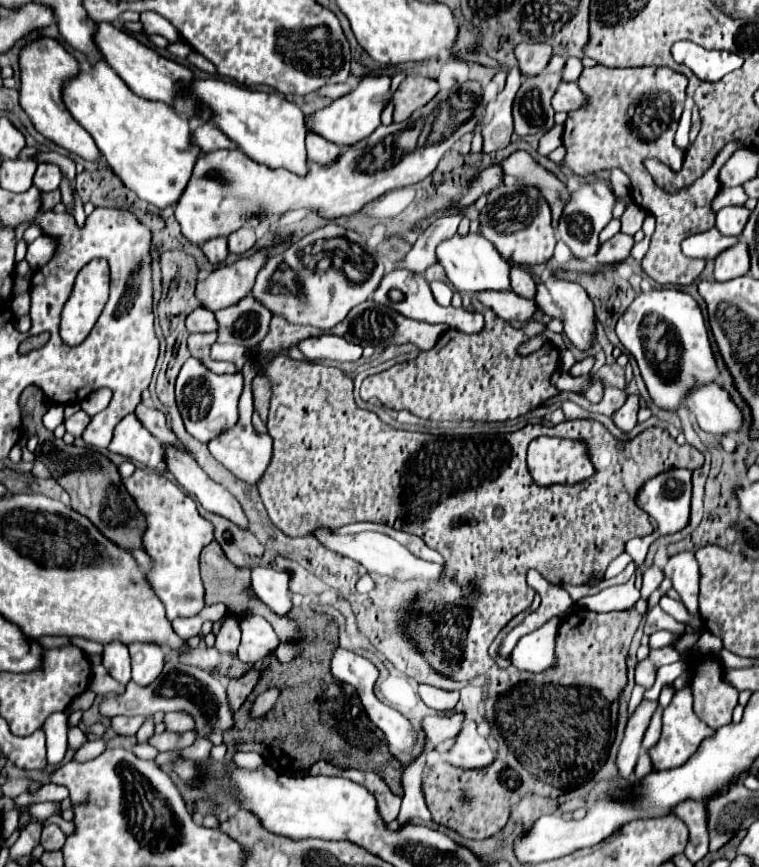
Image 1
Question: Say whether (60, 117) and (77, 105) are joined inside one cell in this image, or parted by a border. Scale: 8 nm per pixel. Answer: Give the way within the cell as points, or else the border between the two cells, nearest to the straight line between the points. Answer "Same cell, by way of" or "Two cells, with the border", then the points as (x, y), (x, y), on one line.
Two cells, with the border (79, 68), (79, 72), (75, 76), (72, 76), (72, 78), (62, 84), (62, 100), (71, 117), (94, 139), (98, 150), (101, 152), (102, 162)

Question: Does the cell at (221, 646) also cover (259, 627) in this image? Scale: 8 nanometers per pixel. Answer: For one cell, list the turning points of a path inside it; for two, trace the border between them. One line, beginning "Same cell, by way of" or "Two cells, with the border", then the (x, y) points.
Two cells, with the border (236, 616), (236, 619), (241, 630), (241, 642), (237, 651), (237, 657)

